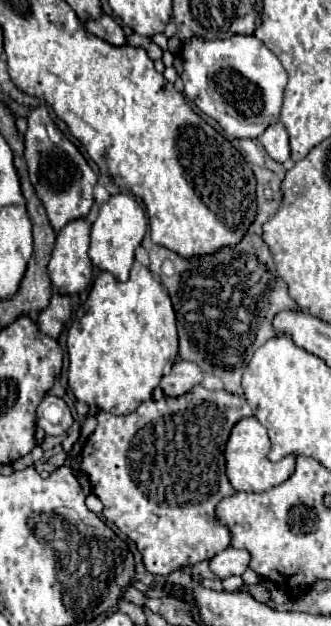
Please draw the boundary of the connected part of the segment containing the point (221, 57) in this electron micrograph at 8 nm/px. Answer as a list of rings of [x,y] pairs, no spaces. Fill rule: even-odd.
[[[233,34],[225,40],[191,38],[181,48],[185,98],[201,112],[217,120],[233,138],[259,138],[267,126],[279,120],[287,72],[279,58],[255,36]]]

